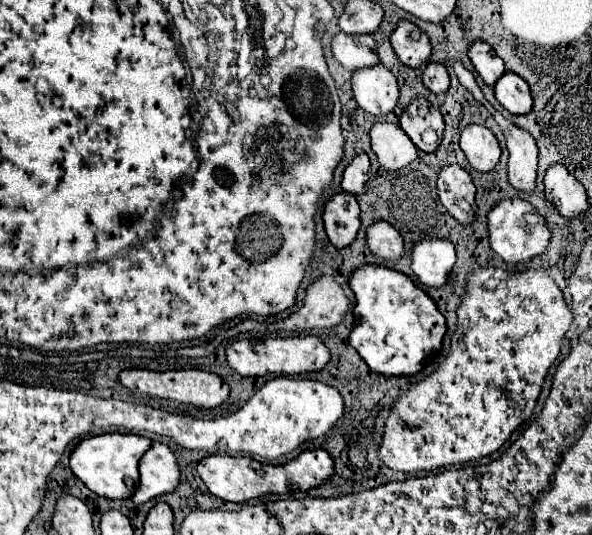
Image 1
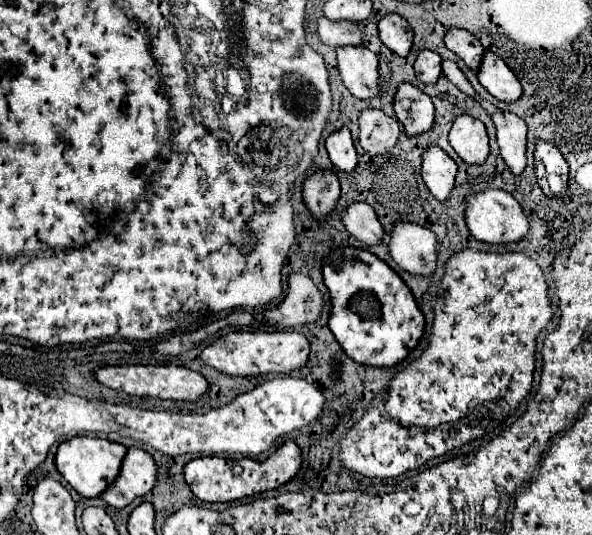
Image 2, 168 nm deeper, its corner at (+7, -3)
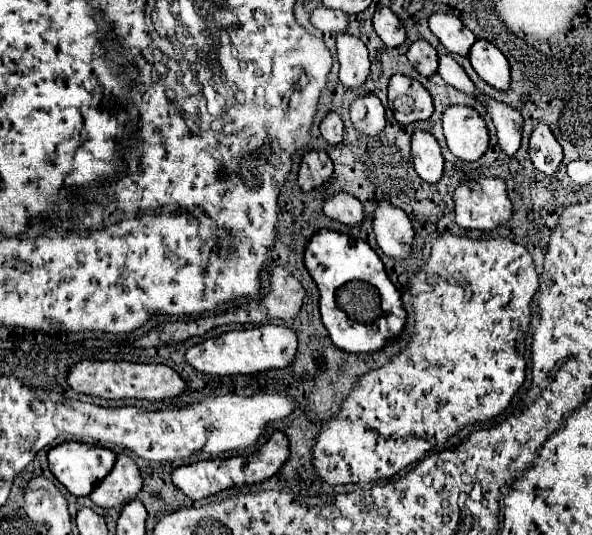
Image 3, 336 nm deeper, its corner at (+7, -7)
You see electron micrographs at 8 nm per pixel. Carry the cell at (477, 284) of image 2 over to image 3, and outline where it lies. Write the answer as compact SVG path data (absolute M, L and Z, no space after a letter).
M444 232L432 242L432 254L426 260L426 264L408 280L408 290L412 294L412 308L414 308L414 324L416 324L414 336L388 364L362 374L358 378L356 386L344 398L342 408L332 418L322 422L322 426L320 426L316 444L312 446L312 464L314 464L316 474L328 484L368 484L368 482L376 482L380 478L394 476L396 472L410 466L412 462L422 460L430 448L444 442L458 428L462 428L466 424L474 424L474 422L484 422L484 420L490 420L490 418L502 414L508 408L514 392L522 386L522 382L526 378L526 372L524 372L526 362L518 354L516 342L520 340L522 332L526 330L526 326L530 322L530 300L532 300L534 292L538 290L538 274L534 270L530 252L522 244L516 244L508 238L492 238L492 236L490 238L464 238L464 236Z

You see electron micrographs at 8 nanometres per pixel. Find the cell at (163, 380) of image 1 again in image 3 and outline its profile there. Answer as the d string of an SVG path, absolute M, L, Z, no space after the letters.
M82 360L68 368L66 376L72 390L82 394L92 394L108 400L142 398L142 400L168 400L184 392L186 384L172 368L164 364L138 364L126 360Z

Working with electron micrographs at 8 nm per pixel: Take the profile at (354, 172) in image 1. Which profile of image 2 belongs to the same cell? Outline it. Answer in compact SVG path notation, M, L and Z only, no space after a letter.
M342 128L342 130L334 132L332 136L328 136L326 150L328 150L330 160L332 160L336 170L352 172L356 168L356 164L358 164L356 148L354 148L354 142L352 142L348 128Z

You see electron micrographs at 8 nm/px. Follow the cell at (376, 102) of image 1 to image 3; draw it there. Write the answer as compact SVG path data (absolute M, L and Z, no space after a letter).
M338 34L336 50L340 62L340 82L348 88L362 86L370 72L370 60L364 42L352 34Z

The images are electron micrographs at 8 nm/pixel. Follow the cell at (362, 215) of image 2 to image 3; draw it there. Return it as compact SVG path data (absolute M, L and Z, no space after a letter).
M346 192L332 194L324 200L324 214L348 226L360 226L364 220L362 204Z

